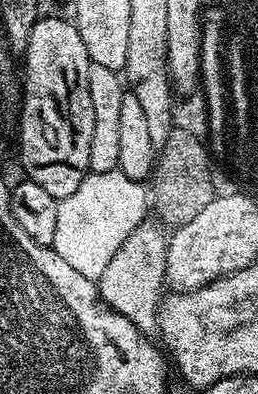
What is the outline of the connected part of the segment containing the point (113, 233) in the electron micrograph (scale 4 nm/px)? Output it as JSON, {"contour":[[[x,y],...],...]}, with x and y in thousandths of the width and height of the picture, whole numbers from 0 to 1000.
{"contour":[[[461,431],[430,437],[349,437],[322,452],[306,482],[229,515],[229,556],[213,571],[205,632],[322,706],[388,713],[415,665],[446,655],[446,635],[508,604],[508,594],[547,569],[566,566],[562,548],[585,538],[585,508],[550,459],[492,452]]]}

